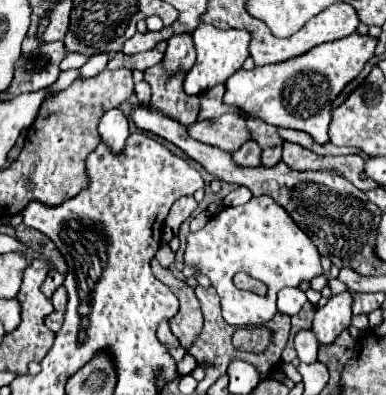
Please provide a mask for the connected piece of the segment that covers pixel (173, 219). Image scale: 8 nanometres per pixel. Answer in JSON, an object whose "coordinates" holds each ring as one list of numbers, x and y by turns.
{"coordinates":[[183,196,171,206,171,212,169,212,165,226,163,226,163,242,169,242,177,234,183,220,187,220,195,208,197,208,197,202,193,196]]}

